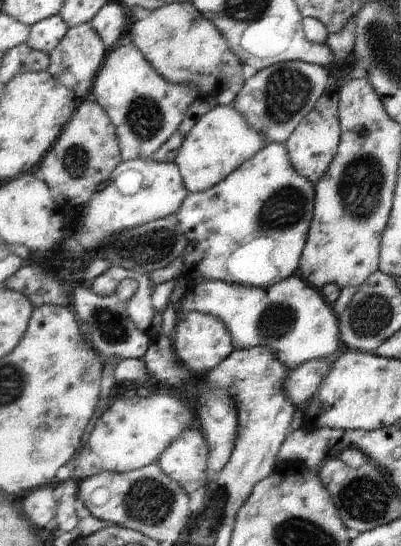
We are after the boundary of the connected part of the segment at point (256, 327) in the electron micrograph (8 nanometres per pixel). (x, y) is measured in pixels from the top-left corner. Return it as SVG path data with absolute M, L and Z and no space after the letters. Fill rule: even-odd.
M298 274L269 288L252 288L228 284L220 280L204 281L186 290L178 312L200 312L216 316L226 330L235 349L270 348L276 358L290 370L310 360L322 360L343 351L338 316L321 291L304 281Z

